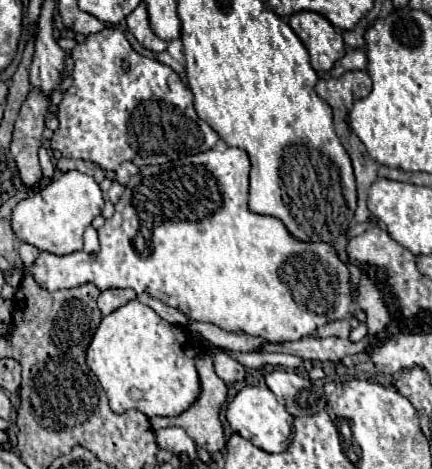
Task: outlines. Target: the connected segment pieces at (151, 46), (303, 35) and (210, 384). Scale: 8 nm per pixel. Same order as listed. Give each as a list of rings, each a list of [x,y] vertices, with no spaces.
[[[140,2],[138,8],[126,18],[126,26],[128,26],[128,30],[136,36],[136,40],[144,48],[148,48],[152,52],[164,52],[168,48],[168,42],[162,40],[162,38],[158,38],[152,32],[150,22],[148,22],[148,10],[146,10],[146,4],[144,2]]]
[[[296,12],[288,24],[308,50],[310,64],[316,72],[330,72],[334,62],[344,56],[342,36],[322,14]]]
[[[202,352],[196,356],[196,370],[198,370],[198,376],[200,376],[200,394],[196,398],[196,402],[182,414],[178,416],[172,416],[172,418],[162,418],[162,416],[152,416],[150,418],[150,424],[154,430],[158,428],[168,428],[168,426],[180,426],[186,430],[186,434],[200,446],[200,448],[206,448],[208,452],[220,452],[224,450],[226,446],[226,440],[224,440],[224,430],[222,430],[222,424],[220,424],[220,406],[226,402],[228,396],[228,390],[224,382],[216,376],[214,368],[212,368],[212,356],[210,352]]]

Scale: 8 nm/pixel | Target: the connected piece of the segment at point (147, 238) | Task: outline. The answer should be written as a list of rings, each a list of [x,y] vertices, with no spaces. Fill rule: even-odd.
[[[228,148],[226,152],[216,152],[208,150],[196,156],[186,156],[162,166],[144,166],[136,176],[130,178],[126,184],[126,190],[122,198],[116,204],[116,212],[112,218],[106,220],[106,224],[98,230],[100,234],[100,252],[96,259],[78,251],[65,256],[56,256],[50,252],[40,252],[36,262],[32,264],[32,274],[34,280],[48,290],[62,290],[80,286],[80,284],[92,283],[100,290],[110,290],[110,288],[132,288],[136,294],[150,294],[152,298],[158,298],[166,306],[178,308],[182,314],[188,318],[196,318],[196,322],[212,322],[214,326],[220,326],[222,330],[232,330],[234,334],[252,334],[258,338],[264,338],[268,342],[286,342],[286,340],[300,340],[304,336],[314,336],[320,326],[332,320],[346,318],[350,314],[350,306],[354,304],[352,296],[352,284],[350,284],[350,272],[346,264],[338,258],[336,250],[326,244],[326,242],[302,242],[294,238],[288,228],[282,224],[282,220],[274,216],[260,216],[248,210],[248,174],[250,174],[250,160],[248,154],[240,148]]]

